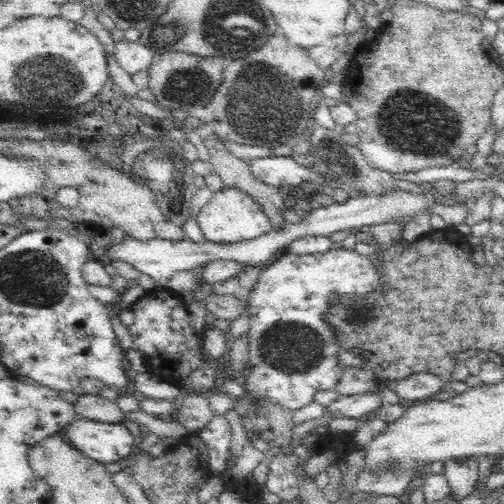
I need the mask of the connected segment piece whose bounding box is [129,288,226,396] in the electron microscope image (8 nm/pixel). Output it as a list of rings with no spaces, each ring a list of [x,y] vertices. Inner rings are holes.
[[[156,288],[131,306],[130,313],[136,320],[129,327],[132,349],[143,356],[145,370],[179,386],[184,394],[208,394],[219,380],[224,381],[226,358],[208,359],[198,332],[189,324],[189,314],[179,297],[171,290]]]

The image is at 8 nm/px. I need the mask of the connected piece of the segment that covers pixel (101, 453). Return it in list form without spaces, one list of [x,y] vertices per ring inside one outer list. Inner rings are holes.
[[[81,417],[65,427],[65,438],[74,448],[105,465],[133,455],[138,446],[138,439],[123,422],[105,423]]]

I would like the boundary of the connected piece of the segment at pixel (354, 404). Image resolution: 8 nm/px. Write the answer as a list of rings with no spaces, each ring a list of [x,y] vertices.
[[[366,392],[362,395],[341,396],[330,403],[325,412],[330,412],[336,417],[360,418],[380,408],[384,403],[384,396],[378,392]]]

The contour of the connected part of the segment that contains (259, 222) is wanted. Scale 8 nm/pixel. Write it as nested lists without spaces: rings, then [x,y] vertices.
[[[224,186],[214,191],[212,198],[201,207],[196,217],[196,225],[201,229],[205,240],[215,244],[233,244],[242,240],[253,240],[273,230],[269,217],[254,197],[234,186]]]

